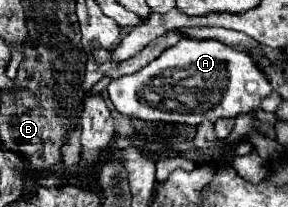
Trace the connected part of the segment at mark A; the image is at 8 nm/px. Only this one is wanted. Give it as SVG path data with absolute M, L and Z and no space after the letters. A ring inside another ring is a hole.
M185 37L137 73L115 79L107 91L115 109L127 117L199 125L205 119L215 123L219 117L257 109L259 101L271 93L271 85L245 51L213 39Z

